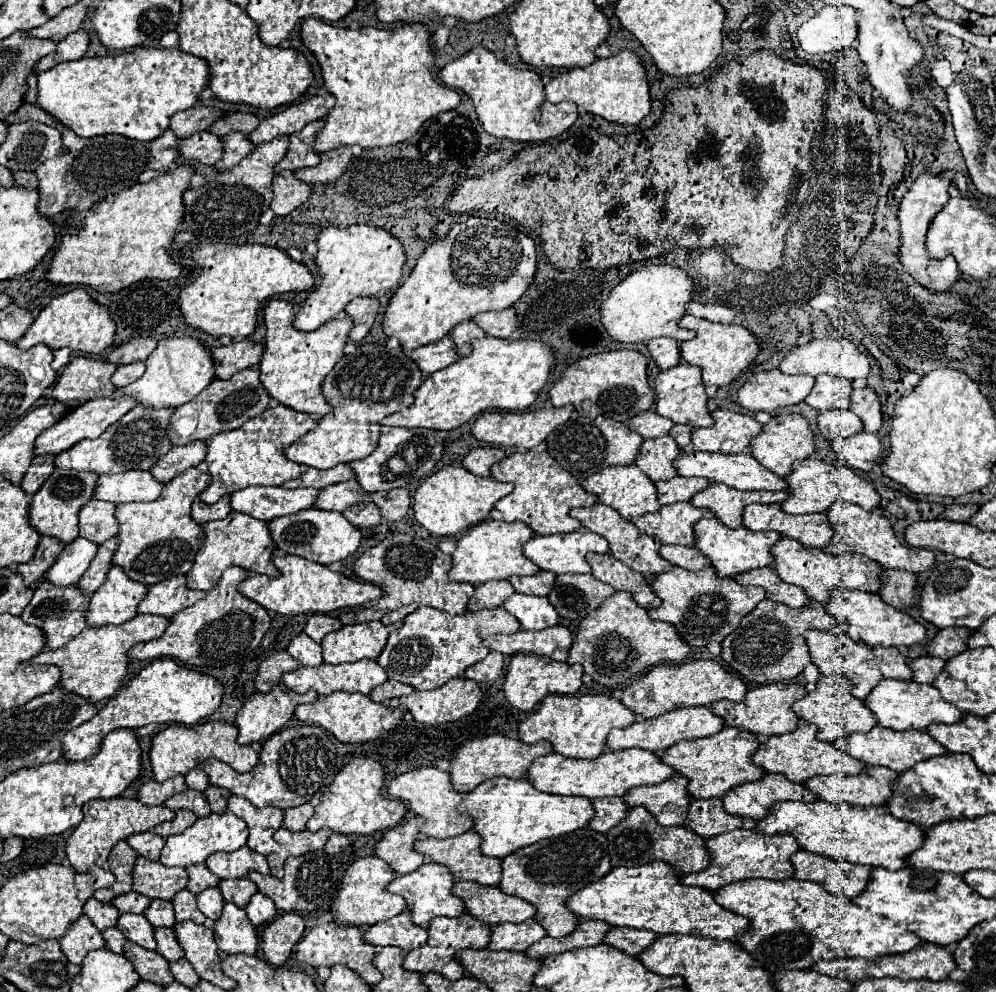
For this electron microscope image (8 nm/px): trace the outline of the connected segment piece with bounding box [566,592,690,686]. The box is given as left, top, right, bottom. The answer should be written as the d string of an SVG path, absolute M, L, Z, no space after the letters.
M616 592L608 596L600 608L582 618L580 630L568 650L566 660L570 664L582 664L584 672L592 680L604 686L616 686L628 684L656 664L678 664L688 652L690 648L684 644L672 624L650 620L648 610L640 608L628 592Z

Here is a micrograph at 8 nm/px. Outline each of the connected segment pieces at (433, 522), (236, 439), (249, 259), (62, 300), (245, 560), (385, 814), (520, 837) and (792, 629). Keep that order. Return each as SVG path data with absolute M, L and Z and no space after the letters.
M446 466L420 482L418 490L414 492L412 508L418 524L422 524L430 534L454 536L466 532L470 526L480 524L490 514L494 504L500 498L508 496L512 490L514 490L512 484L498 482L492 476L478 478L462 466Z
M276 404L272 408L266 408L256 418L248 420L238 430L220 432L206 440L208 452L206 452L206 464L208 474L212 482L204 488L204 492L198 496L202 502L212 504L220 496L232 494L240 488L248 486L282 486L286 480L298 478L302 474L302 466L290 462L284 456L284 446L290 446L300 436L304 436L308 430L312 430L318 422L302 412L296 412L288 406Z
M206 244L190 252L200 274L192 284L182 288L180 292L180 314L186 322L186 326L194 330L202 330L214 338L230 336L230 338L246 338L256 328L256 314L262 304L266 304L266 298L282 292L302 292L310 290L314 286L314 276L308 272L308 268L296 260L292 260L286 252L262 244Z
M84 288L70 290L58 298L54 298L32 322L32 326L26 330L26 334L16 342L22 350L28 350L36 344L46 344L50 350L58 350L68 346L74 352L86 352L86 354L102 354L114 340L116 326L112 318L108 316L108 310L100 304L96 304Z
M230 512L224 520L216 522L204 522L204 544L200 546L200 552L196 552L194 566L186 574L186 584L192 590L210 590L222 576L222 572L228 566L240 566L254 574L266 574L266 576L278 576L280 572L272 566L272 538L268 532L268 524L262 520L256 520L248 514Z
M372 758L350 760L336 774L334 782L324 792L322 802L316 806L314 816L308 820L306 828L320 830L322 826L326 826L332 832L340 832L340 834L374 834L396 826L404 818L406 808L400 800L382 796L382 778L384 778L384 770L376 760Z
M504 776L488 778L472 792L462 794L462 804L458 804L458 810L472 818L472 832L482 838L480 850L484 856L492 858L504 858L544 838L570 834L578 828L584 828L592 818L592 804L588 798L544 794L524 778L512 780Z
M762 600L750 614L746 614L740 626L722 642L722 660L750 682L788 682L796 678L808 664L810 654L802 638L804 630L830 630L834 616L830 616L820 602L810 602L804 608L788 608Z

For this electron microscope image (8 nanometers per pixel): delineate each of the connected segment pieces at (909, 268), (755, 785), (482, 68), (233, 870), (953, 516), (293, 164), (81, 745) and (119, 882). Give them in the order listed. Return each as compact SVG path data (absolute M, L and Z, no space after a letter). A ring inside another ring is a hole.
M920 174L916 178L916 182L910 186L910 190L904 194L900 206L898 206L898 222L900 222L900 246L898 246L898 258L900 264L904 266L904 270L908 274L912 274L912 278L928 288L934 290L936 294L942 292L952 292L954 284L958 282L958 268L956 268L956 260L952 256L946 256L944 260L932 260L928 258L924 244L926 244L926 230L932 222L932 218L936 216L936 212L940 212L940 208L944 208L944 204L948 202L948 188L950 188L950 180L944 174Z
M766 774L764 778L740 784L722 796L722 804L728 814L752 820L764 818L768 808L782 800L814 802L816 794L812 794L804 784L786 780L782 774Z
M480 46L472 48L458 60L446 64L438 72L438 78L448 88L462 90L466 96L470 96L480 126L484 128L484 132L488 132L494 138L540 144L566 132L578 118L576 104L572 102L550 104L544 100L544 84L536 72L512 68L510 64L498 60L490 50ZM536 112L540 112L540 122L534 120Z
M242 846L234 852L216 852L206 860L206 866L218 878L242 878L252 870L270 874L266 858L248 846Z
M952 504L946 506L946 510L942 512L942 518L952 520L952 522L968 522L968 518L978 510L978 506L974 504Z
M316 120L316 122L306 124L300 132L294 132L290 136L288 152L286 152L284 160L280 160L280 164L276 164L276 174L282 172L282 170L296 172L300 168L316 166L320 162L320 156L312 148L314 138L316 138L316 134L318 134L320 128L322 128L322 120Z
M160 658L142 668L118 694L114 694L98 714L64 736L64 758L70 762L92 758L102 738L118 728L140 728L146 724L186 724L192 726L200 718L210 716L218 706L224 690L218 680L202 676L170 658Z
M118 842L108 856L110 872L116 876L116 880L112 886L96 890L94 898L100 902L110 902L118 894L132 892L132 868L134 868L136 858L138 854L126 842Z

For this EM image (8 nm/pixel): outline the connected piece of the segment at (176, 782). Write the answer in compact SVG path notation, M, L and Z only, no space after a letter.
M172 776L172 778L164 780L164 782L150 780L150 782L142 784L138 798L140 800L162 800L162 804L164 804L170 796L174 796L178 792L184 792L184 790L186 790L184 776Z

